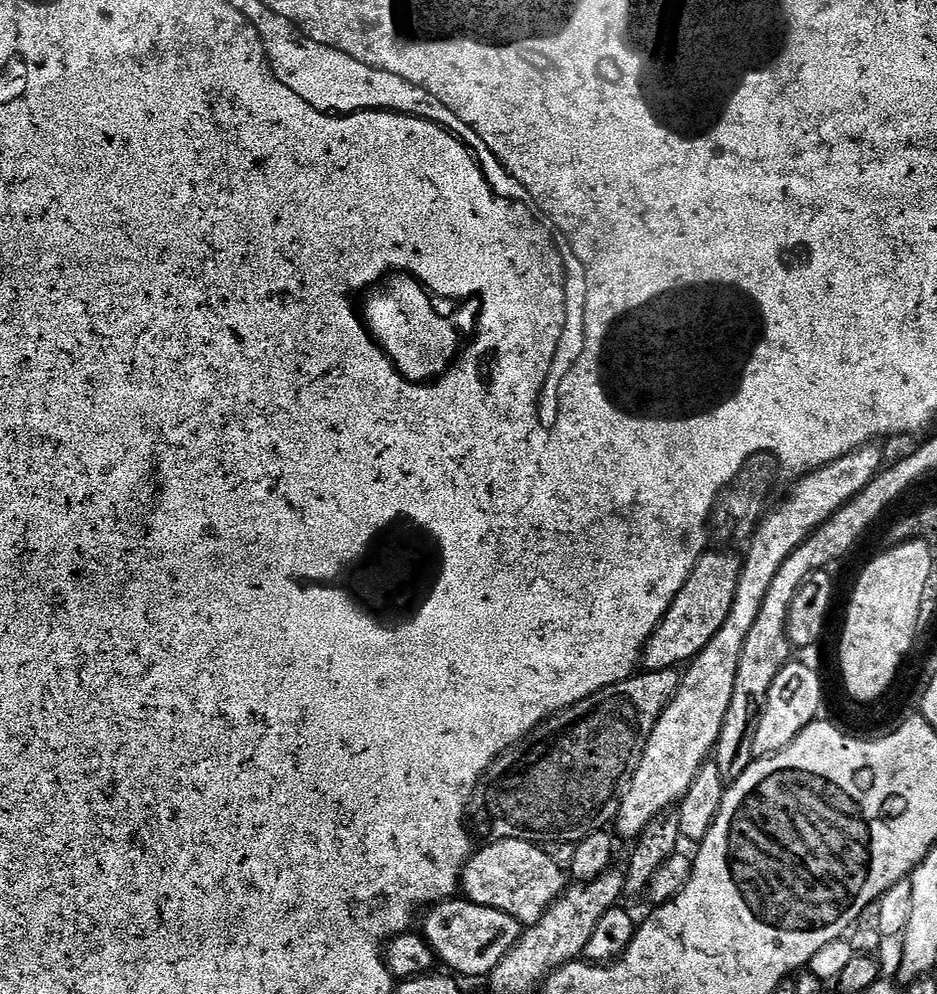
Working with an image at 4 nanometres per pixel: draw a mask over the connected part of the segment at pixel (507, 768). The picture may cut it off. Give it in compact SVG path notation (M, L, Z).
M667 668L666 670L658 670L657 672L644 670L639 674L629 676L628 679L618 682L617 684L605 684L602 690L589 692L586 698L582 698L582 702L578 702L569 708L564 708L561 712L552 713L552 715L544 719L536 728L533 728L531 732L527 732L514 746L510 746L504 751L504 753L485 770L484 775L480 777L478 786L472 795L472 800L468 803L468 811L466 813L466 820L470 825L471 831L475 833L477 837L480 835L482 838L481 841L484 842L491 842L494 840L525 840L531 844L543 846L550 842L562 842L563 840L575 842L582 838L586 838L586 834L607 829L616 819L616 811L620 805L622 794L625 788L627 788L630 778L638 766L638 762L642 758L646 742L650 738L650 734L654 730L654 726L658 722L662 710L672 701L672 695L678 690L680 677L681 673L675 668Z

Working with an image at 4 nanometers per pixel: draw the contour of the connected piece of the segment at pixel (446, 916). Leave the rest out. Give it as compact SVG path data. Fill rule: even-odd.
M453 898L431 905L423 916L424 941L431 946L432 953L445 969L461 977L487 977L496 969L498 962L506 958L506 950L510 950L510 946L518 942L522 931L521 924L510 914L494 910L490 906L475 904L467 898Z

